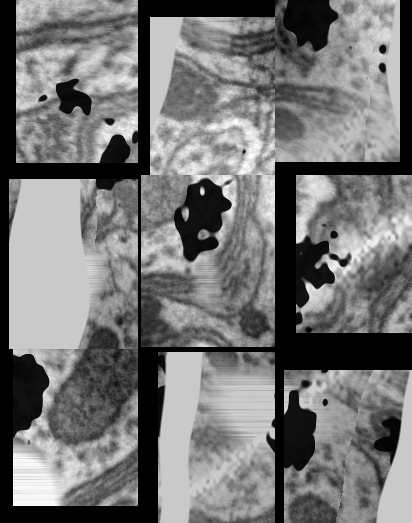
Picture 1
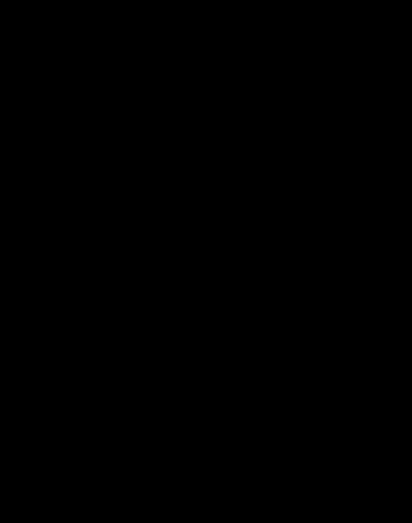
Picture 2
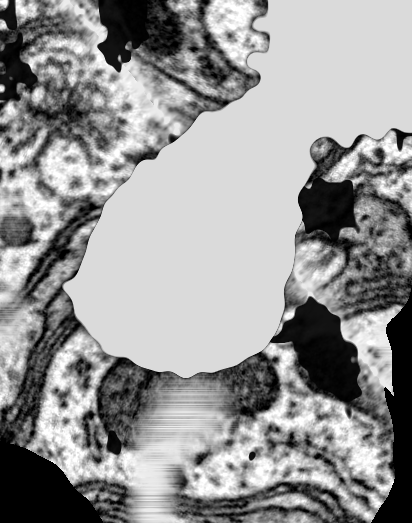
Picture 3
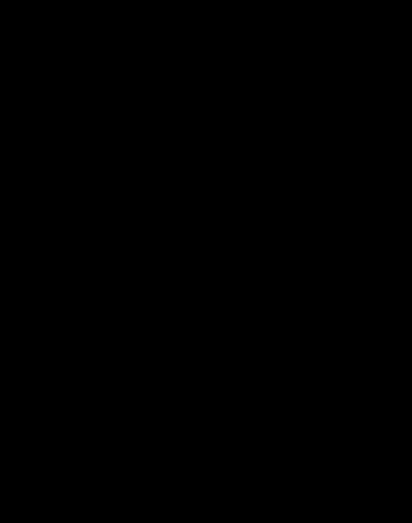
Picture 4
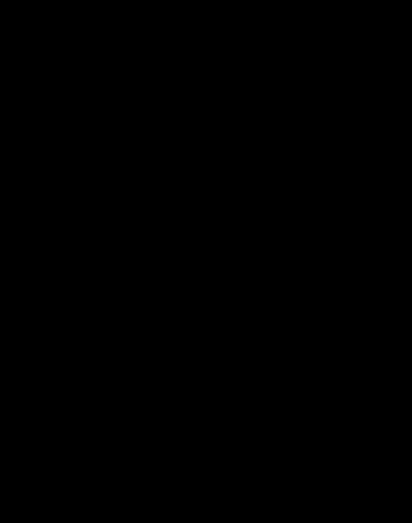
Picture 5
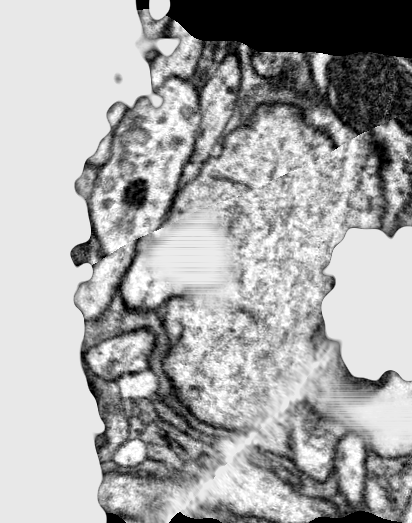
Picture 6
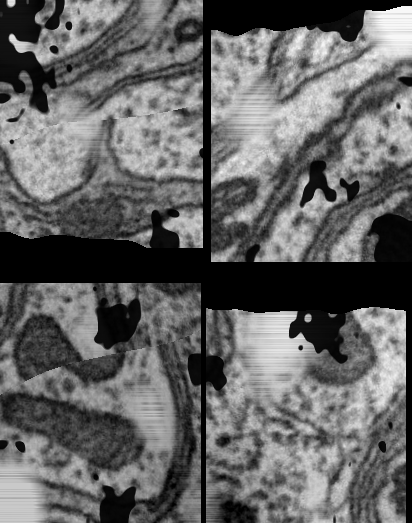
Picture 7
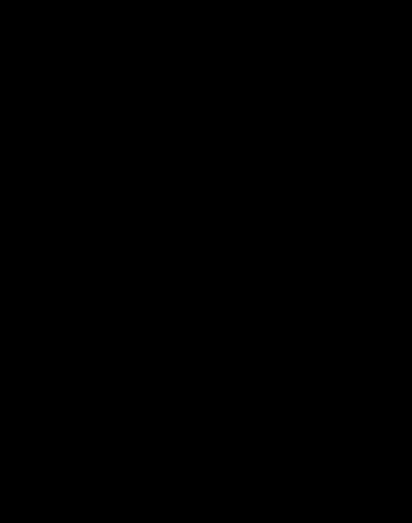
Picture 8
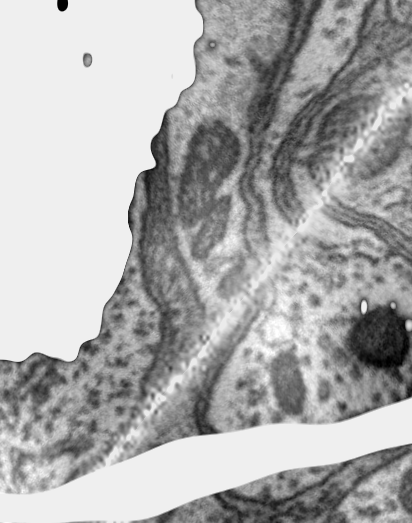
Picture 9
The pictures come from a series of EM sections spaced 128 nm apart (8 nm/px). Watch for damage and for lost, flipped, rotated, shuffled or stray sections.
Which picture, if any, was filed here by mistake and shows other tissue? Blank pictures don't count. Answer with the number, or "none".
6

